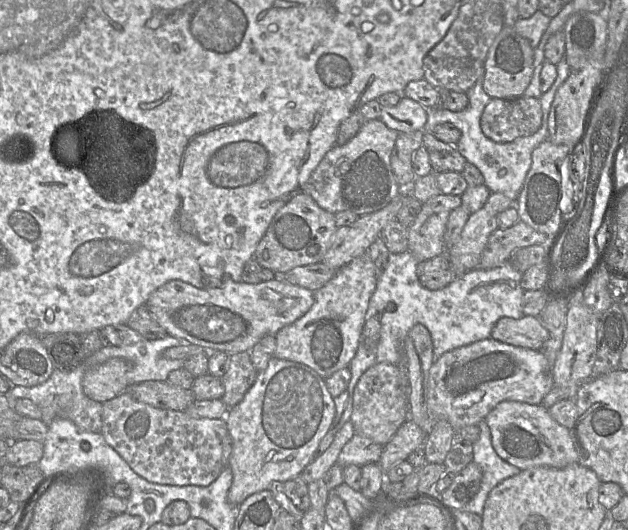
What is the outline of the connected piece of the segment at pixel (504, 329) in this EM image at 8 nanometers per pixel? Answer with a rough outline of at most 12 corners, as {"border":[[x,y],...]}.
{"border":[[537,316],[503,317],[490,338],[540,350],[549,332]]}

